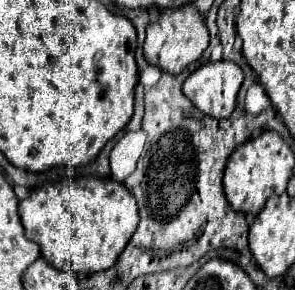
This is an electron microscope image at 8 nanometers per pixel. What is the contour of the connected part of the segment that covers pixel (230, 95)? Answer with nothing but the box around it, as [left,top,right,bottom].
[183,63,243,119]

